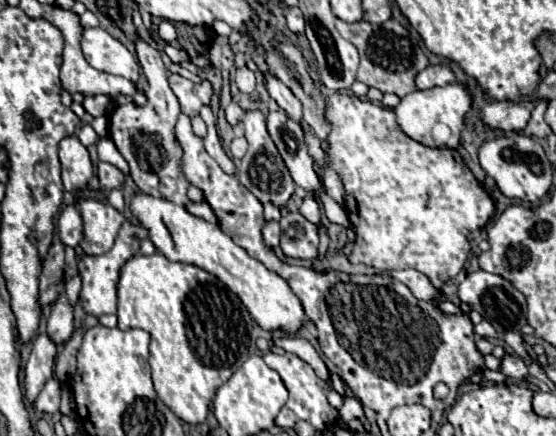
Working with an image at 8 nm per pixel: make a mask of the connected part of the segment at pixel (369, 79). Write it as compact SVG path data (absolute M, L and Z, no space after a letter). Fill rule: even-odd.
M336 20L338 32L350 40L358 54L360 54L360 68L358 68L358 80L378 88L382 92L398 94L400 98L414 92L416 84L414 78L418 72L422 72L428 66L428 58L424 50L420 48L418 40L412 38L412 34L396 20L386 20L384 24L370 24L370 22L342 22Z

